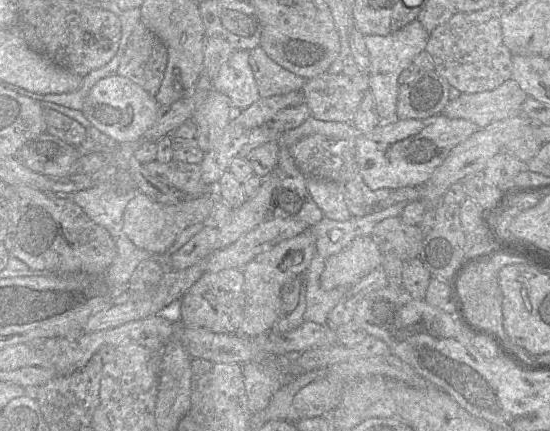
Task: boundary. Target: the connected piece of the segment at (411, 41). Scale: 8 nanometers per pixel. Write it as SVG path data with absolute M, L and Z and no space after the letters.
M417 18L398 31L389 35L367 35L365 44L370 54L370 87L376 109L381 122L397 120L396 108L399 91L398 77L401 72L409 67L414 58L423 51L428 43L430 34L425 30Z

